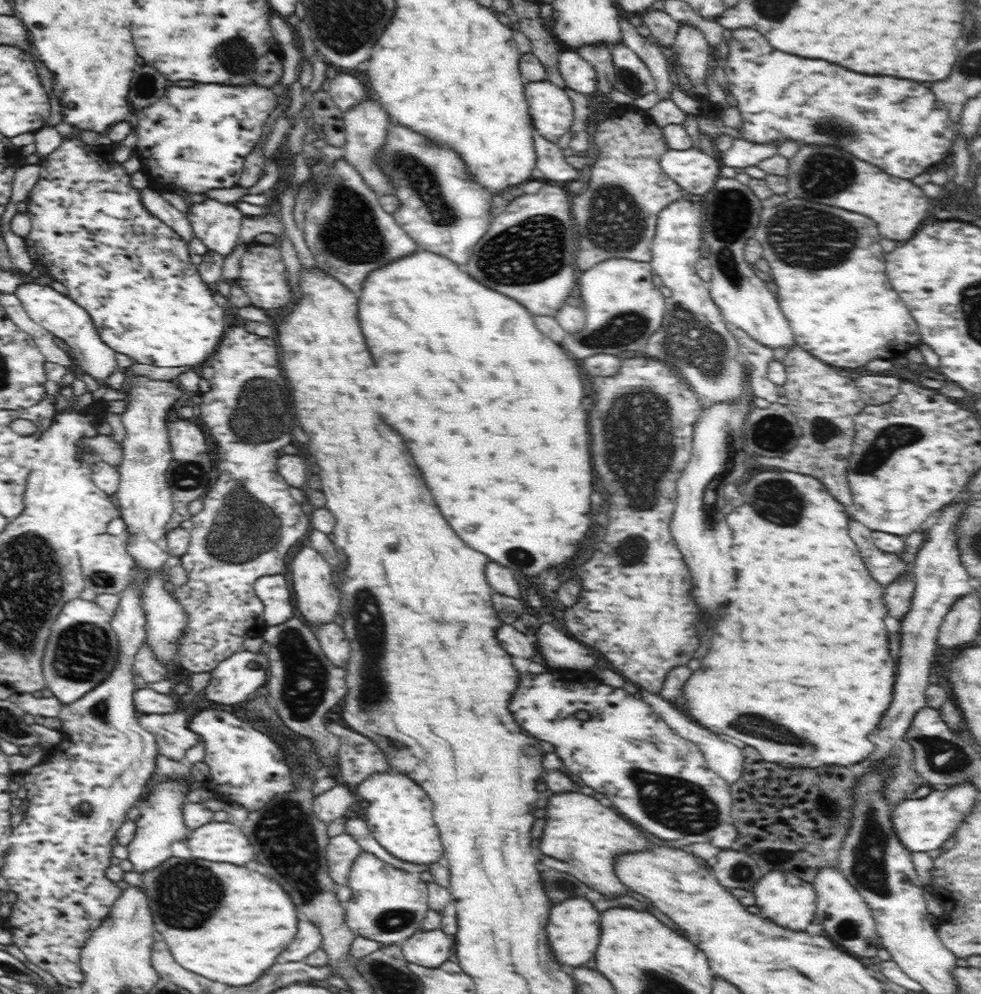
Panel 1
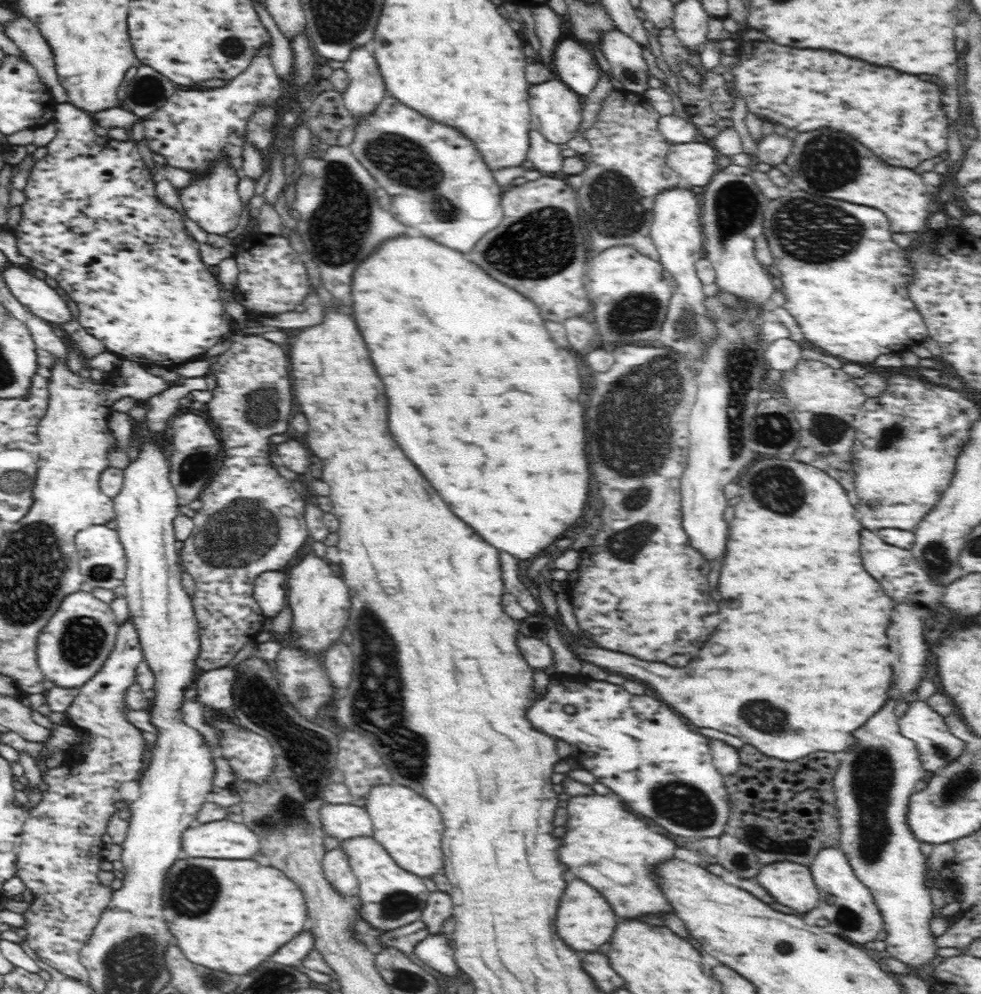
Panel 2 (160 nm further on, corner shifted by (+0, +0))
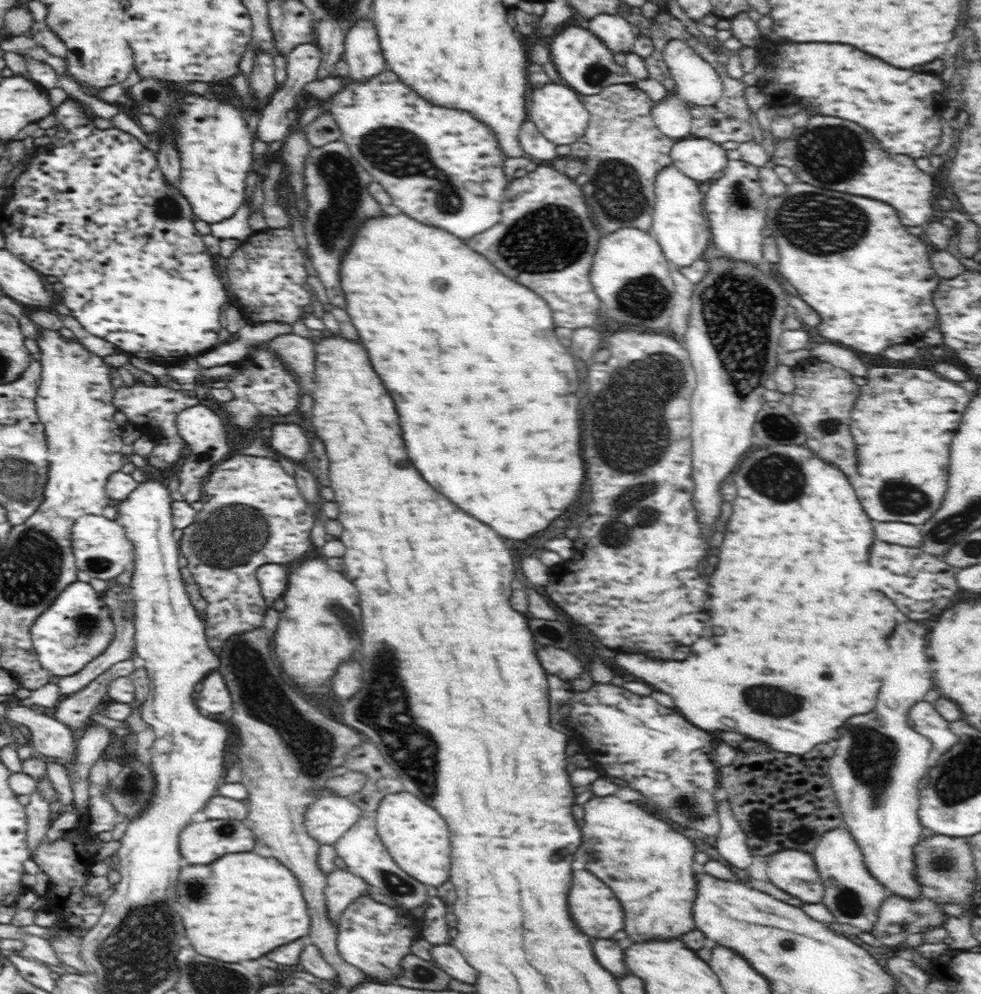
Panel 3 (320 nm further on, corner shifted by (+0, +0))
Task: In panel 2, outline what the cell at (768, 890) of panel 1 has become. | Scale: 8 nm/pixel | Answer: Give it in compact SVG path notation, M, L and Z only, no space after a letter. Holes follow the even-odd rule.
M796 862L764 865L755 879L776 902L794 909L794 914L798 916L816 908L821 900L811 868Z

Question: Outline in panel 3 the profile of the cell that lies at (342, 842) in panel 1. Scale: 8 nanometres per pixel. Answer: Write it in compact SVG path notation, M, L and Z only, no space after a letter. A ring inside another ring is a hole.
M335 870L326 874L325 888L326 904L331 922L339 924L341 912L356 898L370 891L369 885L361 876L346 870Z

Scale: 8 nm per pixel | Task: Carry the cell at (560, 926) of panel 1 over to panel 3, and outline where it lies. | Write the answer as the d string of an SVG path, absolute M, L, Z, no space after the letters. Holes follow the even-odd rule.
M576 870L572 878L572 888L570 888L570 914L578 928L588 934L590 938L610 938L614 932L624 928L624 911L621 902L614 895L614 891L594 878L588 870Z

